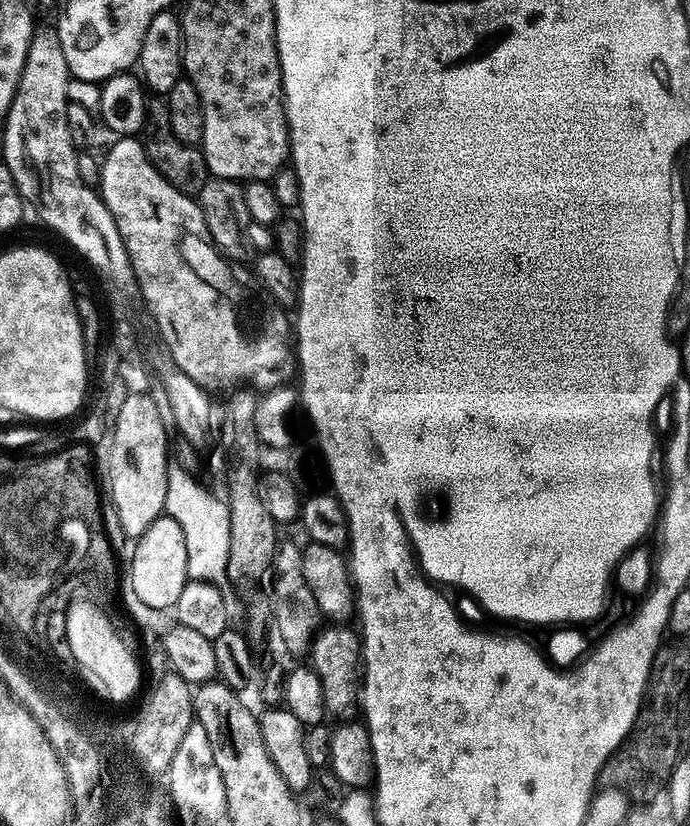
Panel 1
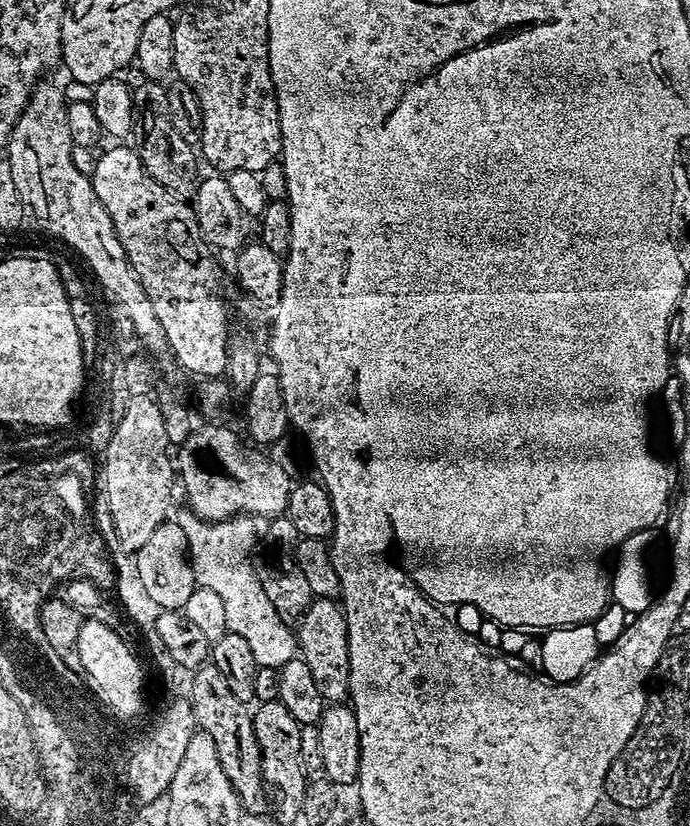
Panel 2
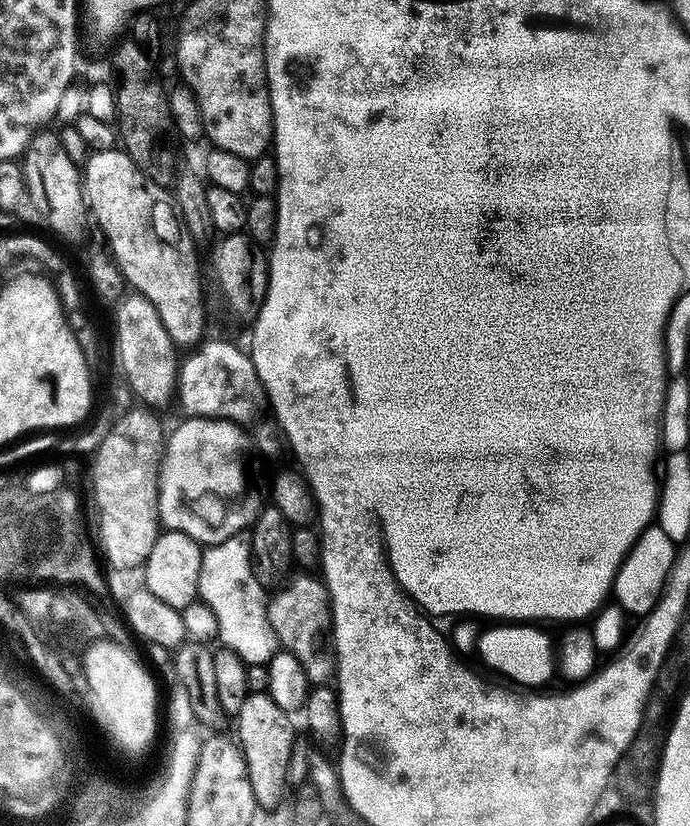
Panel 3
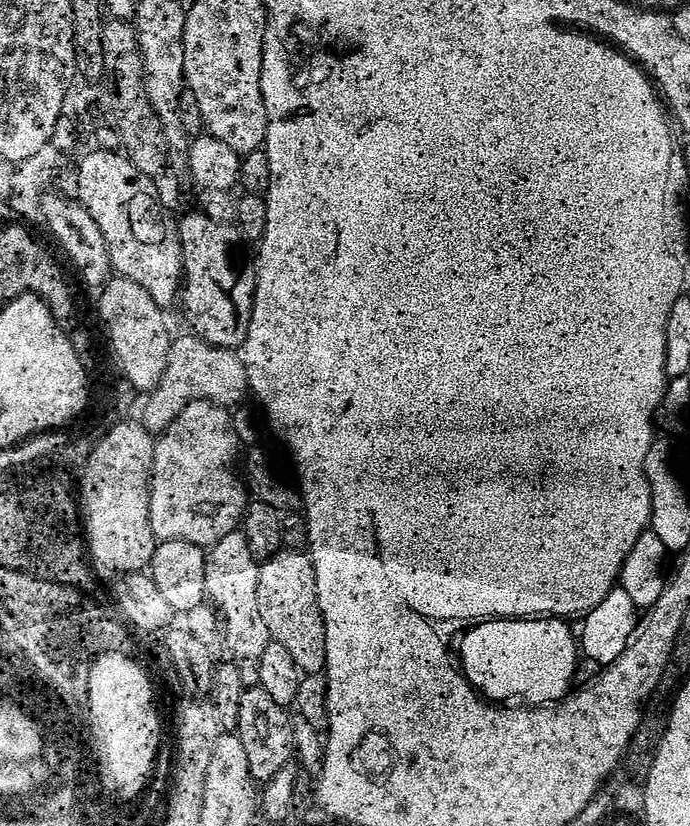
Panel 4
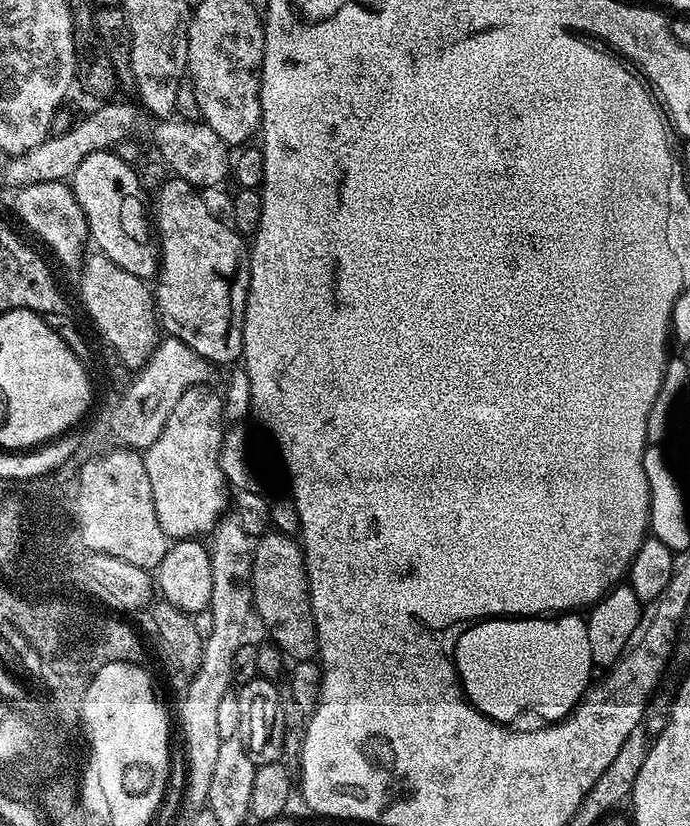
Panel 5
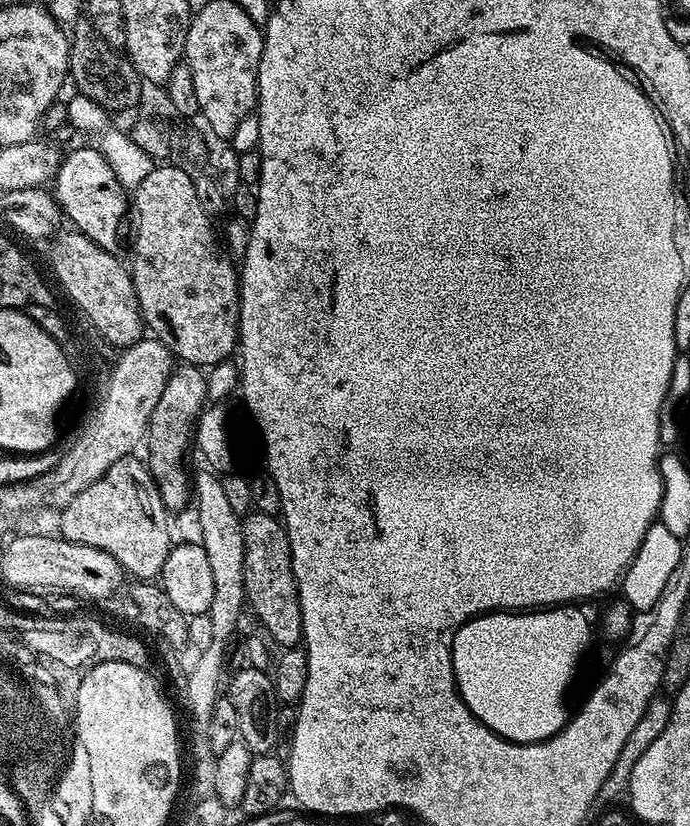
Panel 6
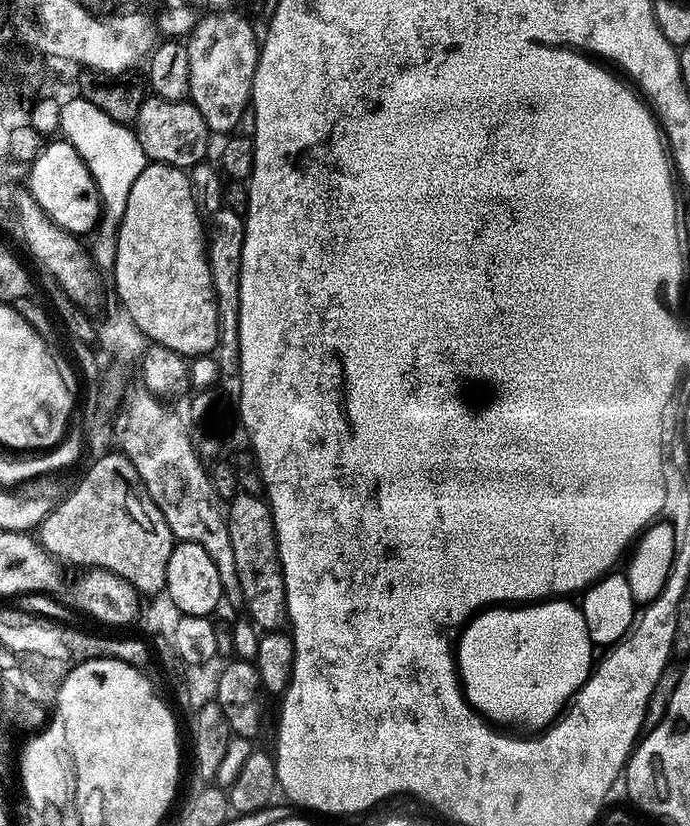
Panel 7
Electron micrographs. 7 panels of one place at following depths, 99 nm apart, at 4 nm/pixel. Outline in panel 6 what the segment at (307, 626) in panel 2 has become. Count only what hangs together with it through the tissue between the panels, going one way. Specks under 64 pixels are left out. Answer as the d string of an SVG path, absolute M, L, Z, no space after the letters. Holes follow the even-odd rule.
M255 510L243 517L245 536L245 594L247 607L256 611L267 639L281 649L295 648L303 641L300 595L292 569L288 529L277 517Z

